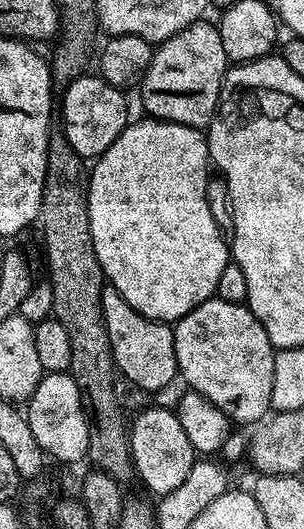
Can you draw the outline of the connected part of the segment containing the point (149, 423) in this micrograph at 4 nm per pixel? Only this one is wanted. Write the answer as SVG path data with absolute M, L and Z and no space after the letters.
M171 407L148 408L138 413L136 421L130 424L130 447L135 474L140 475L141 482L156 498L175 490L186 479L186 474L190 474L198 459L197 452L190 446L190 438L186 438L186 430L182 430L182 422L178 422Z

